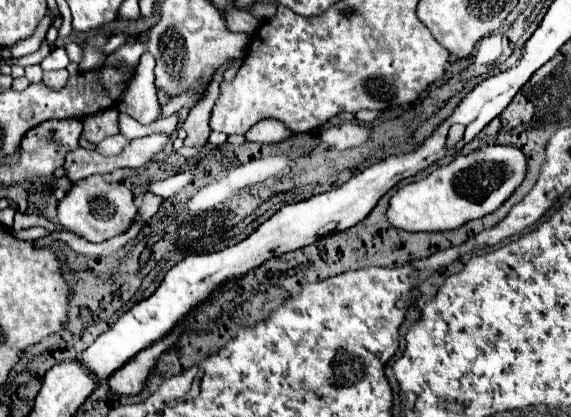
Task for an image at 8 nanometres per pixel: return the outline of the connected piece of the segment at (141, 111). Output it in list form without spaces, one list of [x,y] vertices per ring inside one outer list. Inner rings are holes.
[[[143,54],[135,72],[135,78],[129,82],[123,98],[117,104],[119,112],[129,114],[131,118],[135,118],[141,124],[147,124],[149,120],[157,120],[161,116],[161,104],[157,100],[157,92],[155,92],[155,76],[153,76],[153,68],[155,68],[155,60],[151,54]],[[147,102],[151,102],[149,106],[149,114],[147,114]]]

